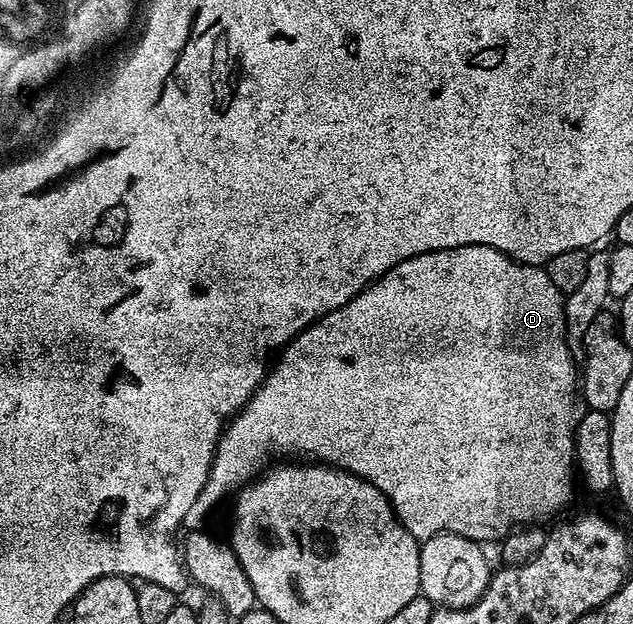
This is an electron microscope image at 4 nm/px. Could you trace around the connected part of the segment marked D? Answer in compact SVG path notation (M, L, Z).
M464 245L456 249L420 253L408 261L400 261L400 265L396 265L392 269L385 271L380 278L366 286L356 297L352 297L348 301L348 305L344 305L340 309L328 313L323 319L318 320L317 323L312 324L310 327L305 327L295 339L291 339L285 347L281 348L277 359L278 364L276 364L275 367L273 364L273 366L267 370L266 378L263 379L262 384L254 390L253 397L239 409L237 415L233 416L233 418L227 422L222 435L218 439L218 448L214 451L214 460L210 466L208 481L204 485L204 489L200 493L196 505L190 510L189 518L191 520L204 518L225 495L227 495L227 497L233 496L239 488L251 482L251 480L271 462L270 455L274 454L282 455L278 457L301 457L306 461L317 461L331 467L340 467L343 471L351 471L356 477L360 477L364 481L376 485L376 489L380 489L380 493L384 493L384 497L390 499L390 504L394 506L394 511L398 514L398 521L404 525L404 529L408 529L408 533L412 533L412 537L419 541L428 539L438 532L460 534L465 538L475 539L477 541L485 541L484 539L495 539L495 541L498 541L509 535L511 531L521 528L523 525L530 525L538 521L534 519L546 519L549 515L556 514L561 507L569 505L570 498L574 495L574 483L576 487L574 426L578 424L579 417L579 412L577 410L574 411L574 399L576 403L576 396L580 391L580 371L576 366L575 356L572 354L564 338L563 292L558 291L556 285L552 285L548 273L541 266L528 263L517 263L516 260L511 259L510 256L505 255L502 251L492 249L488 245Z

